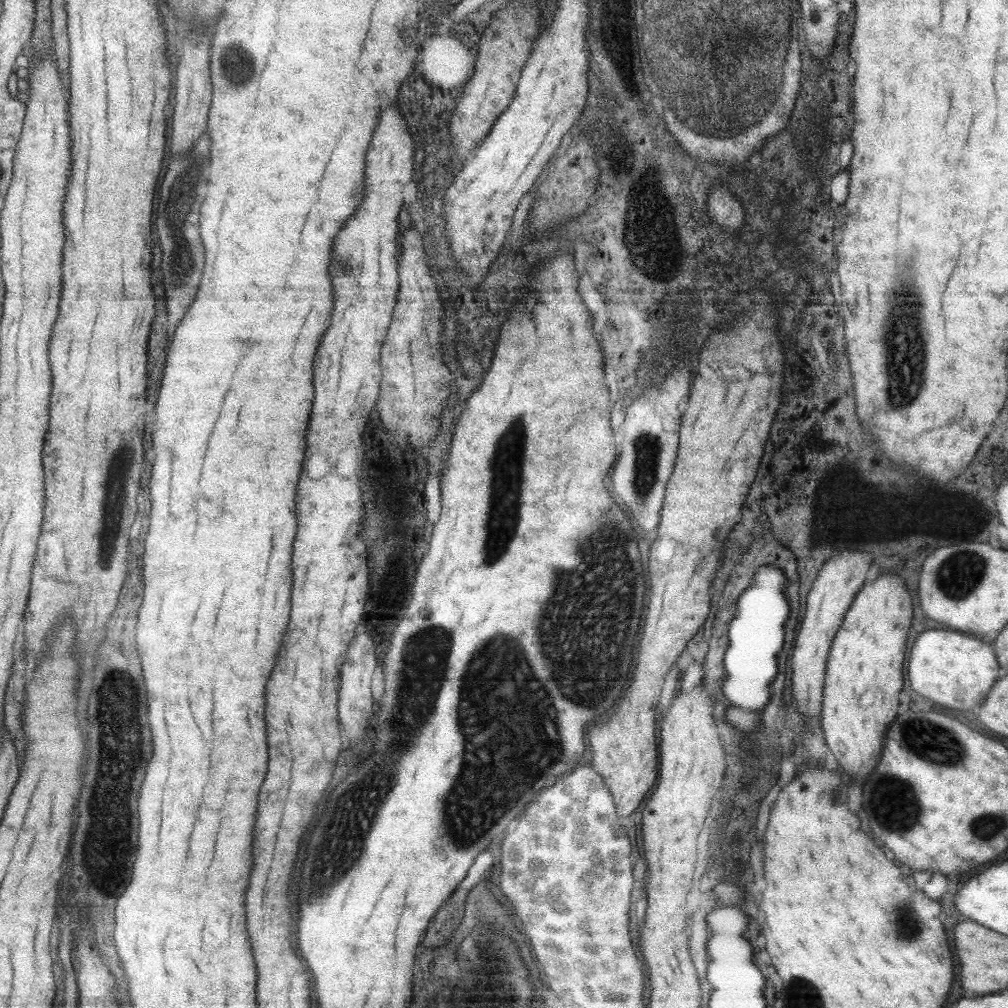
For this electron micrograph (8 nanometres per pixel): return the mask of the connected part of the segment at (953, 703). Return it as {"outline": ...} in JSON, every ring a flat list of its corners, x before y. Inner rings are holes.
{"outline":[[925,630,917,636,907,662,907,676,913,692,925,696,927,700,955,708,969,710,983,702,989,688,997,680,999,666,995,660,992,646,981,640,969,638,961,632,949,630]]}

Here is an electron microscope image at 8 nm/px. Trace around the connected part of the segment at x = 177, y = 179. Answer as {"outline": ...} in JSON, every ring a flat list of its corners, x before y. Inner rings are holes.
{"outline":[[209,130,199,141,188,154,178,154,173,157,170,163,171,168,167,170,167,176,165,176,165,182,161,184,161,200,157,208,159,218,156,220,156,227,163,250,165,250,162,269,169,311,169,336,176,334,179,323,184,319,191,304,194,304,205,272,206,249,200,233,199,214,202,211,201,204,207,198,207,182,211,177,209,168,213,164,210,159,212,141,209,137]]}

